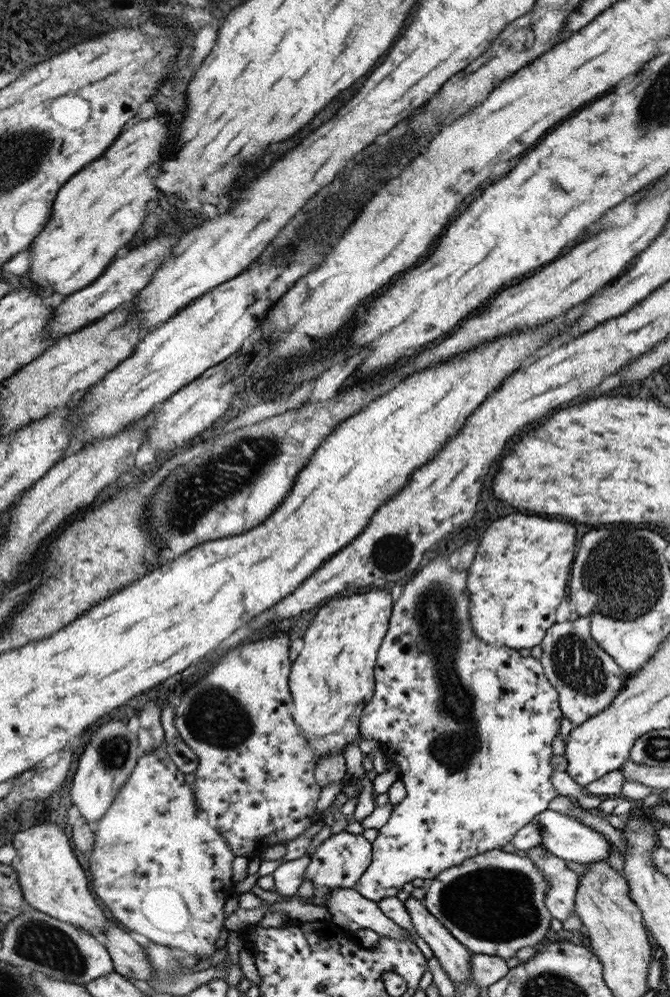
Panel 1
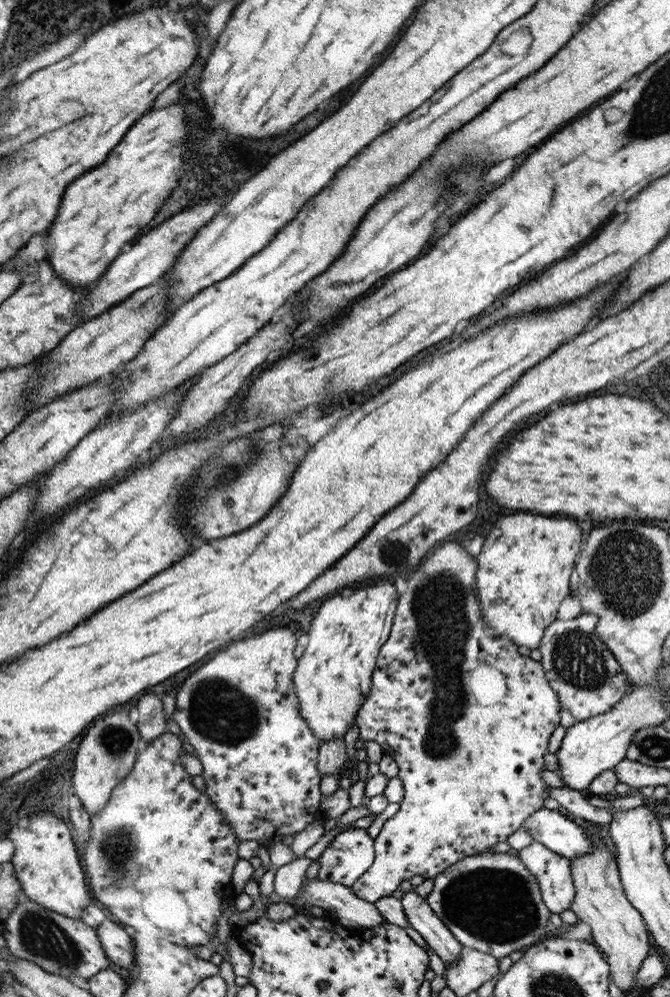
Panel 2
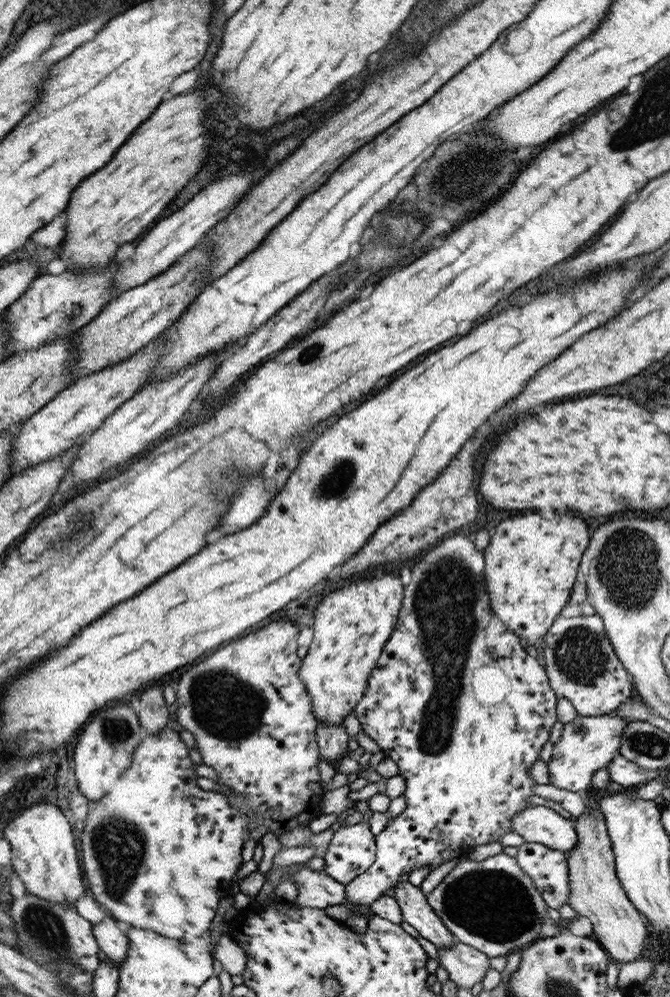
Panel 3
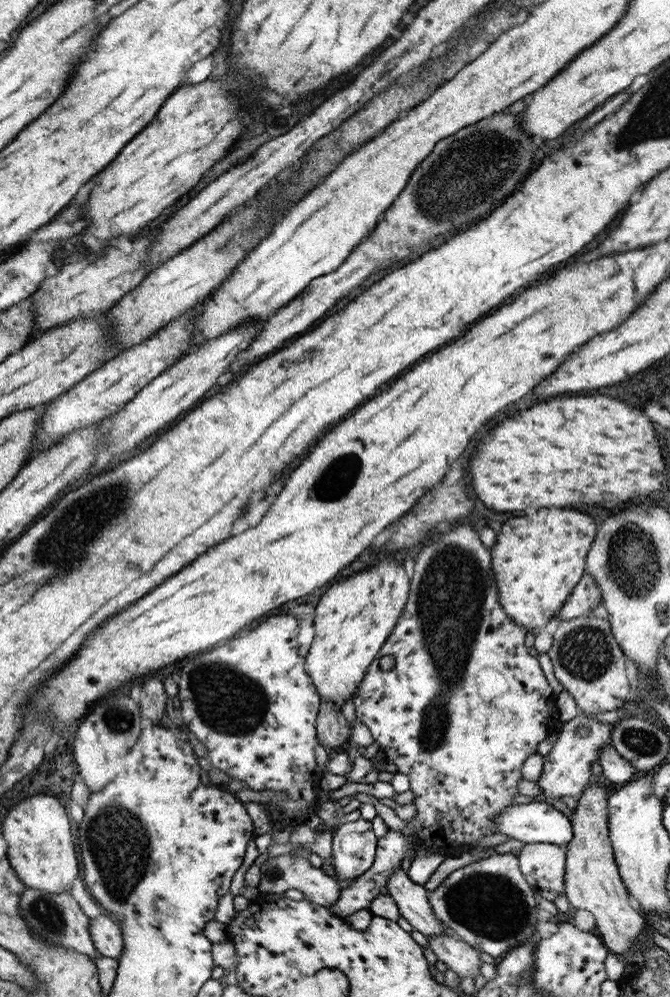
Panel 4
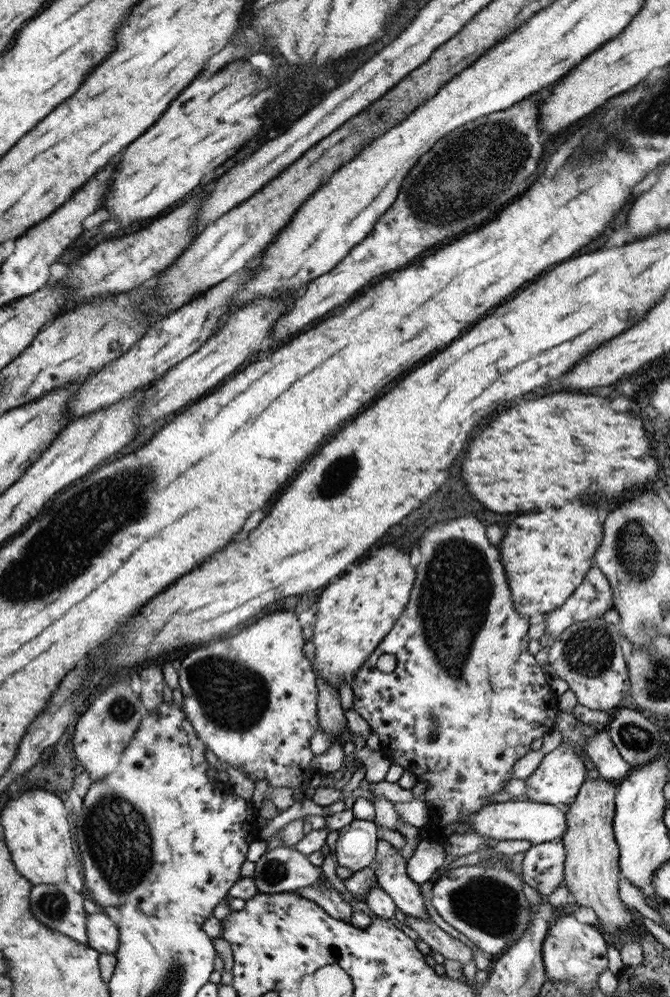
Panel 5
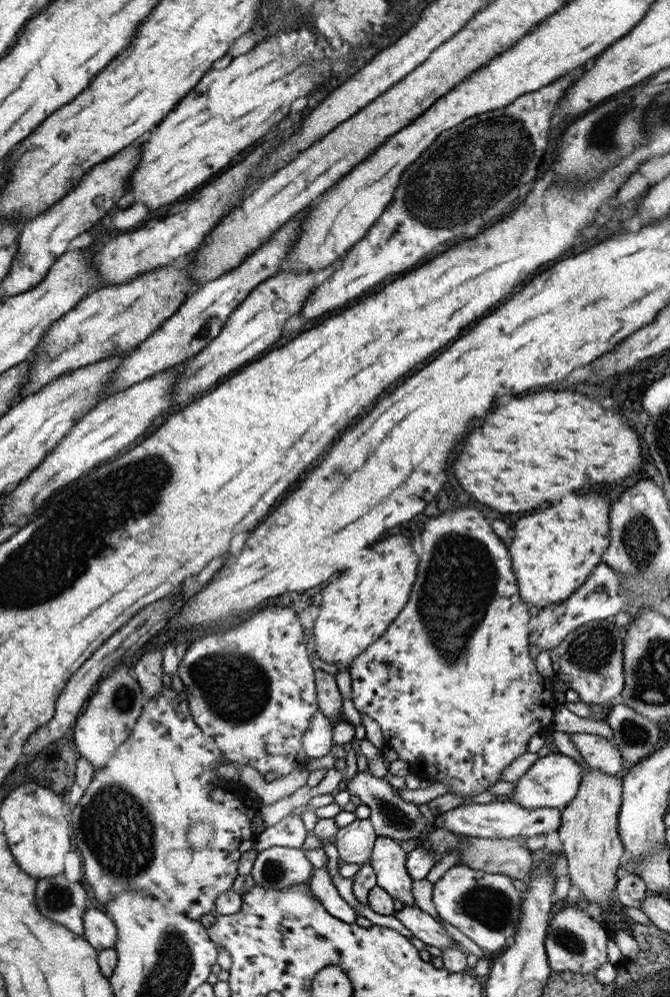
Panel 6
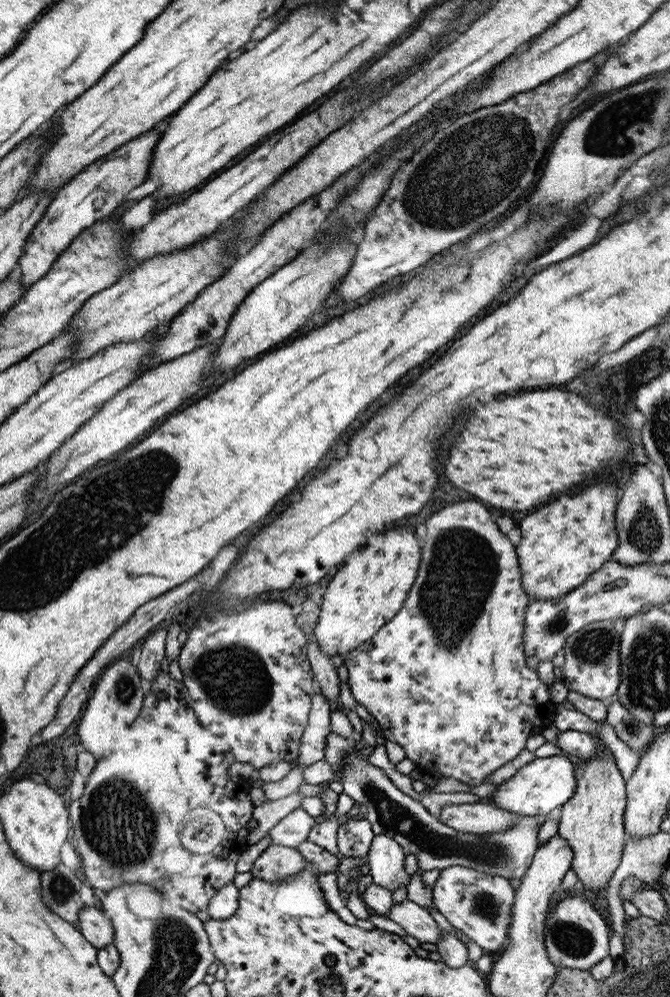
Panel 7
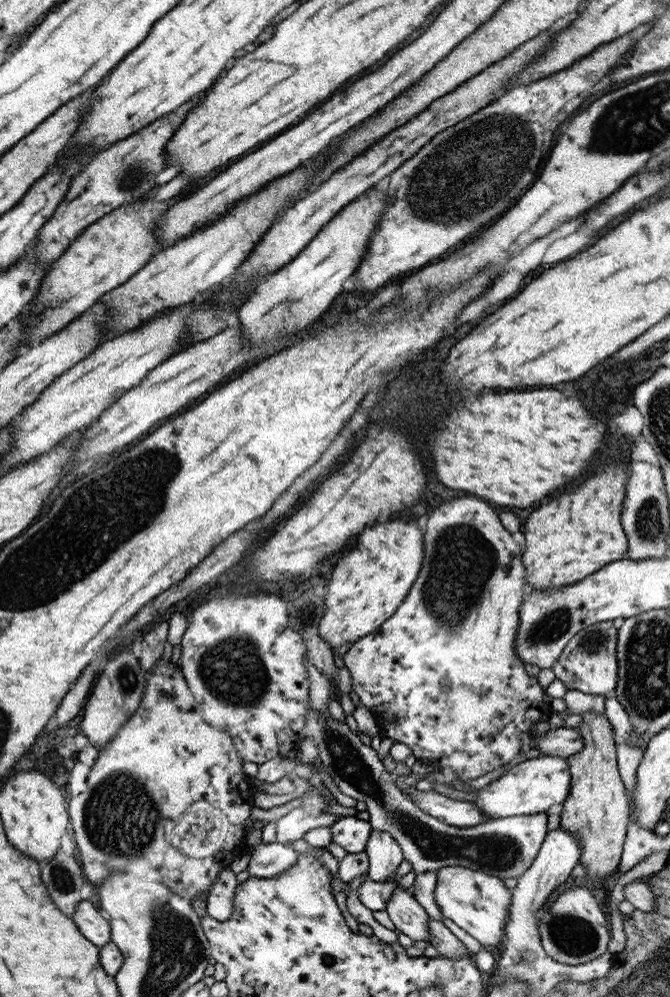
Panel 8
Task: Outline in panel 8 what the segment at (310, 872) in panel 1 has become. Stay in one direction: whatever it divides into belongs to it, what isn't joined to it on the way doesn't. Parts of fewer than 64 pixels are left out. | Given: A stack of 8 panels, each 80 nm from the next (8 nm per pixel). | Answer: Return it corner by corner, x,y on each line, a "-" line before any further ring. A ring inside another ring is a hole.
338,815
328,826
331,840
348,853
358,853
364,849
371,829
370,824
357,815

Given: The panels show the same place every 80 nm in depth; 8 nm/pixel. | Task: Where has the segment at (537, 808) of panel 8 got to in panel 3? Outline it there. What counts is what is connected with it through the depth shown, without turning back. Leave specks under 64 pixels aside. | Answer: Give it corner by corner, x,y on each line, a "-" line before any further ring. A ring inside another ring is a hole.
611,714
601,716
576,716
571,722
563,725
561,735
553,743
547,771
549,785
561,790
579,792
583,794
593,777
593,772
604,768
608,762
618,754
620,738
628,718
613,717

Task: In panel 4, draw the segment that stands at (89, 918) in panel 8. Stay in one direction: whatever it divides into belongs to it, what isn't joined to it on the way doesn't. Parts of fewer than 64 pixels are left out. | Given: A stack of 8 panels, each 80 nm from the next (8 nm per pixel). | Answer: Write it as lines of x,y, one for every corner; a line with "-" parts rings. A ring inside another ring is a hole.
107,913
88,920
88,933
99,956
116,959
122,949
122,934
119,923
112,922

